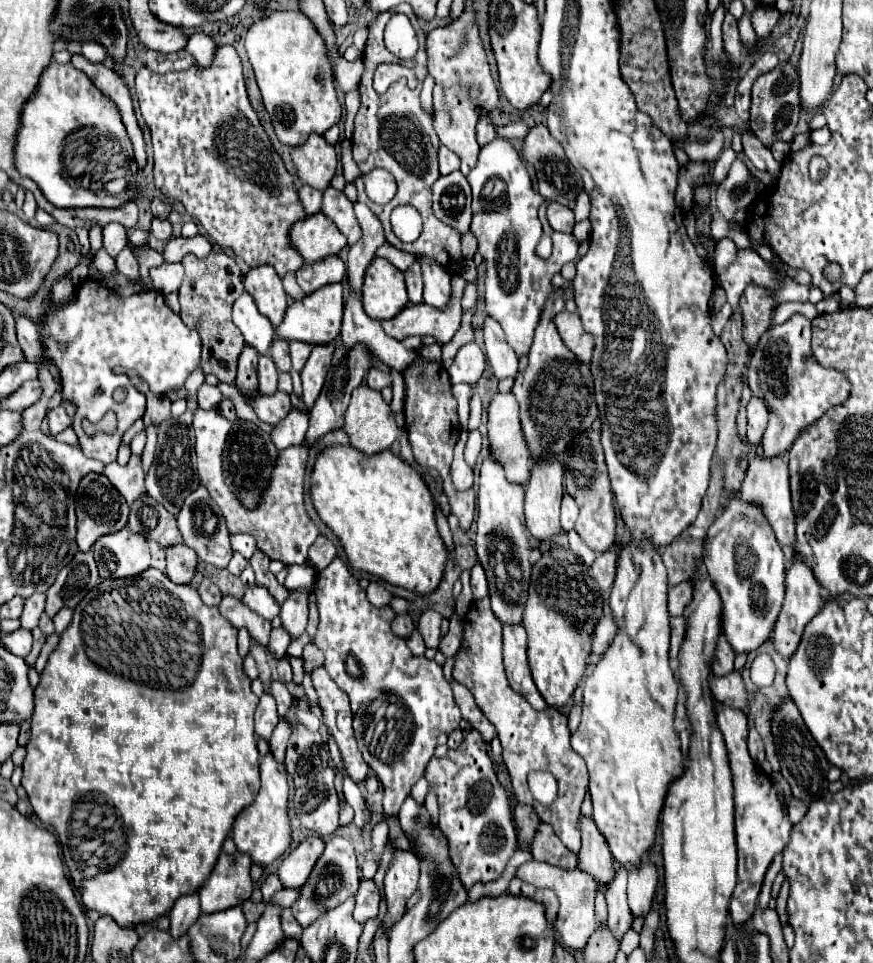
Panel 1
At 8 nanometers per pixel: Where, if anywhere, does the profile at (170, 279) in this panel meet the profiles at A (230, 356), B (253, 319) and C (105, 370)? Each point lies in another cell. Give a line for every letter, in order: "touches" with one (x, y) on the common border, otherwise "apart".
A: touches (183, 276)
B: apart
C: touches (158, 291)

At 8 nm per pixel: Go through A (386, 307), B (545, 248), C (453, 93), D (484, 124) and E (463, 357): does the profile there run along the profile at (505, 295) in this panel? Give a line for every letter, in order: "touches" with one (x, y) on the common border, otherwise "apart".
A: apart
B: touches (542, 233)
C: touches (476, 162)
D: touches (490, 142)
E: apart

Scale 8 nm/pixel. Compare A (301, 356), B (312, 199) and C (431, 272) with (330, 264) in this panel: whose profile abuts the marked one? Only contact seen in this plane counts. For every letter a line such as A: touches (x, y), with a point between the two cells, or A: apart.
A: apart
B: apart
C: apart

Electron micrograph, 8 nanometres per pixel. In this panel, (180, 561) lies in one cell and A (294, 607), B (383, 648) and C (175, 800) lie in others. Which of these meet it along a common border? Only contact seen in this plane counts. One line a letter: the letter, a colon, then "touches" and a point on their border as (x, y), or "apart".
A: apart
B: apart
C: touches (174, 581)

